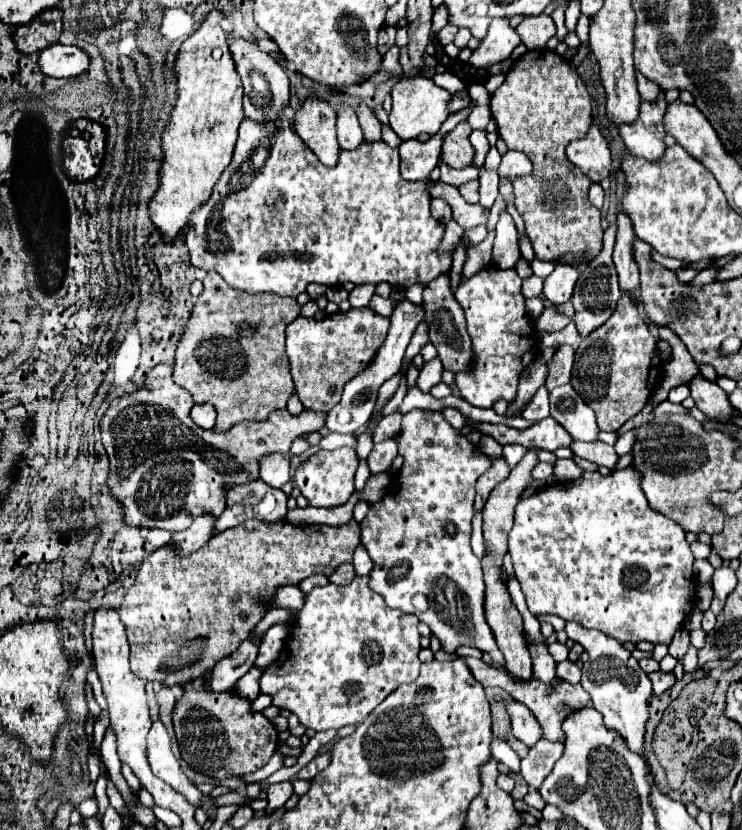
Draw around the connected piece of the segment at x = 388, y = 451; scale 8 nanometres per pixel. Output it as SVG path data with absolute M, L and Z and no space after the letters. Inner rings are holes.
M385 440L385 442L379 442L373 446L369 458L367 458L367 466L371 470L371 474L379 474L379 472L385 472L393 458L397 456L397 444L395 440Z

